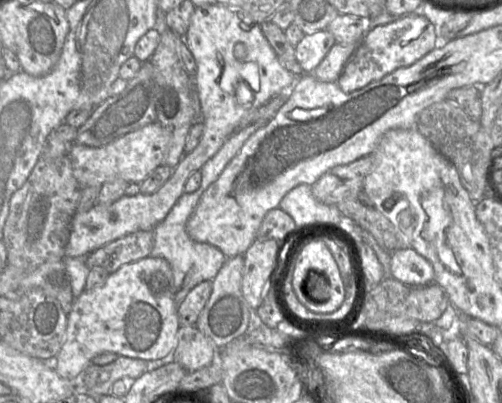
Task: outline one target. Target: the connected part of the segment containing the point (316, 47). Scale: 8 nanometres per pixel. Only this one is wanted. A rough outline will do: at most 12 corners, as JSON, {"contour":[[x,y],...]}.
{"contour":[[327,29],[304,34],[295,46],[303,73],[311,73],[335,44]]}

